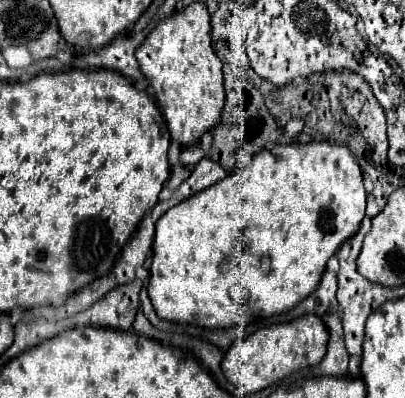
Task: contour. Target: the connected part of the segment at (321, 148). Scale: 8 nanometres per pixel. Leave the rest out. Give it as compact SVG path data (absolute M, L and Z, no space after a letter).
M310 141L306 145L290 143L264 149L250 165L178 203L158 219L148 283L152 305L160 319L190 323L204 329L245 327L259 318L280 315L306 299L318 287L326 261L338 251L344 239L352 237L360 229L364 209L364 177L346 145Z

